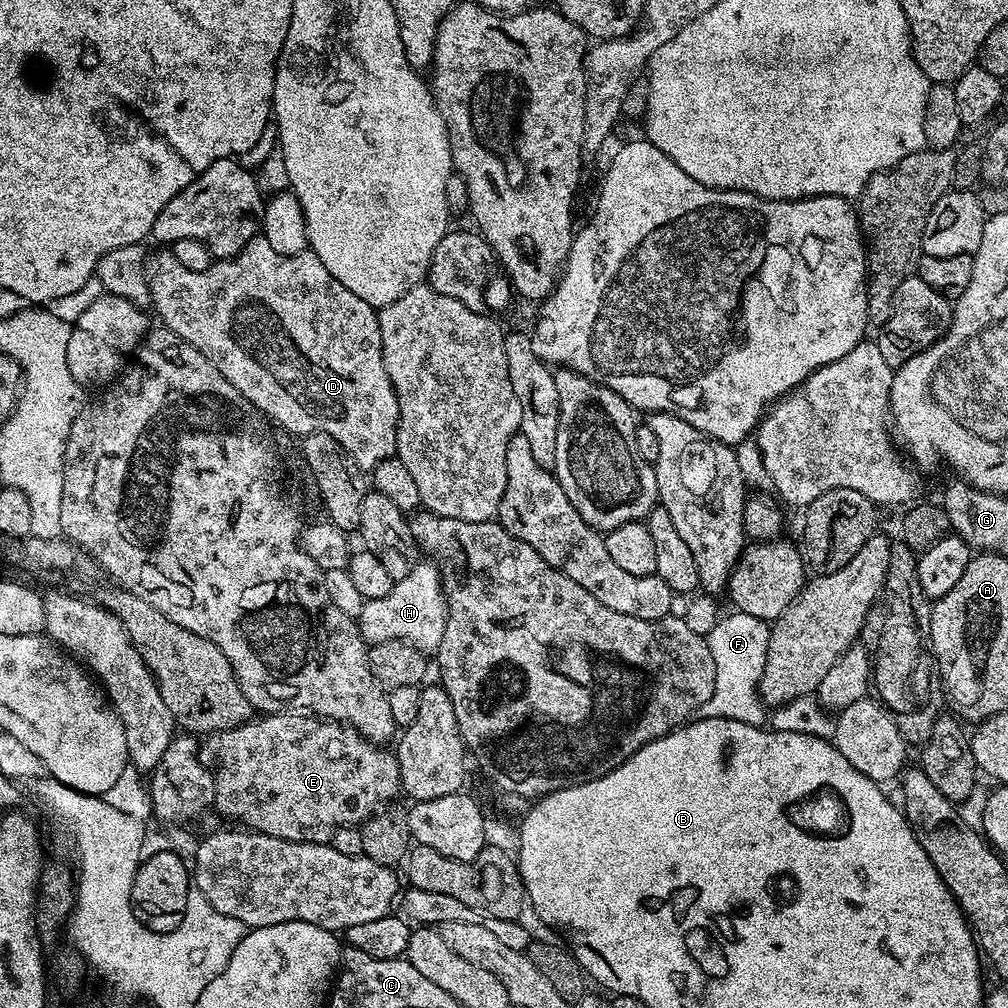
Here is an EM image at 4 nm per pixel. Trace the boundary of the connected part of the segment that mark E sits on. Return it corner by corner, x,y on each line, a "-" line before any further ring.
292,714
296,716
264,716
245,720
244,723
236,725
234,728
221,731
216,744
216,766
214,773
216,780
215,807
220,807
222,813
233,816
245,829
254,832
261,832
264,835
277,836
280,839
299,841
327,841
337,828
343,825
360,826
365,820
375,816
385,806
391,805
392,800
397,795
401,795
400,771
396,761
395,751
384,746
377,746
372,741
361,736
354,728
345,726
339,720
327,718
313,718
308,714

